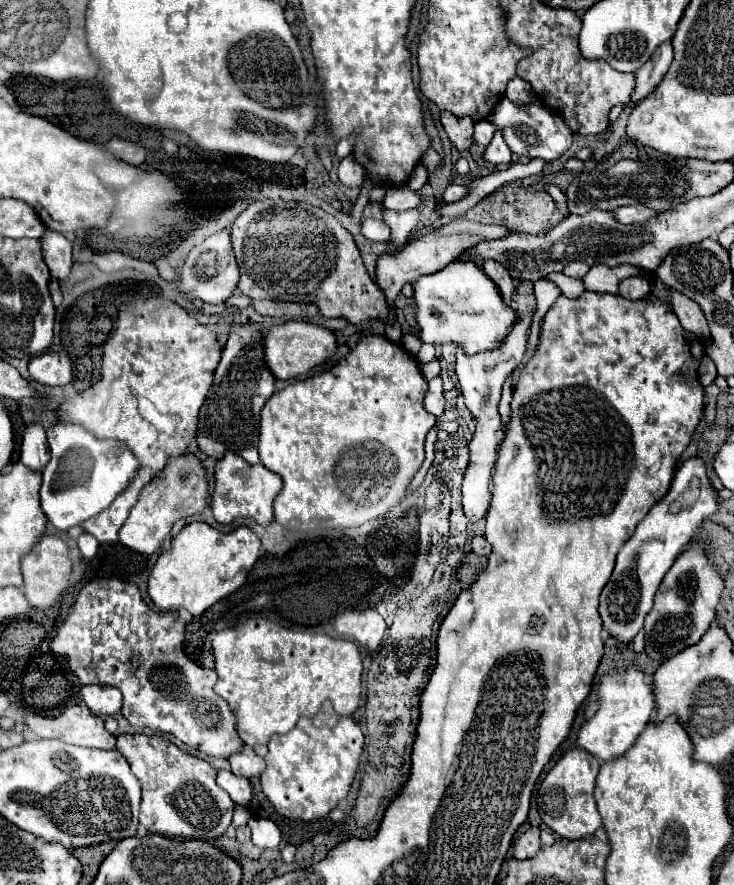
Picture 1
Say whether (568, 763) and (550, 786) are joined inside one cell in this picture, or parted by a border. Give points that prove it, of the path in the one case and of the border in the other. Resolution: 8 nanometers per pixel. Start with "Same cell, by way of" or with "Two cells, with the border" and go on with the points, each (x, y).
Same cell, by way of (559, 770)

